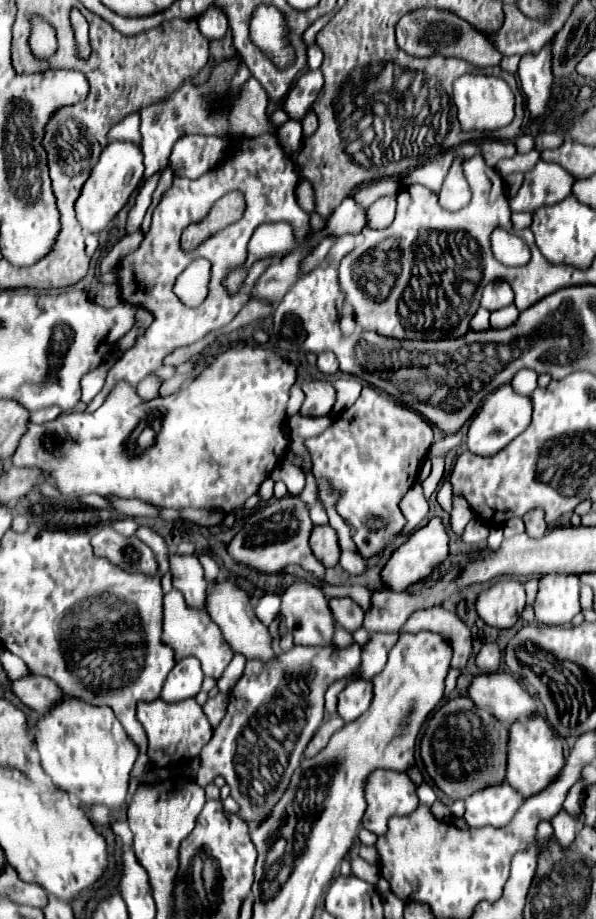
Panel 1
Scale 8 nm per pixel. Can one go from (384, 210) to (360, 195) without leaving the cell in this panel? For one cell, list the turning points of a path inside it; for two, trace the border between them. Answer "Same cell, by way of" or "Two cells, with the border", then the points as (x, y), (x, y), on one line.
Two cells, with the border (367, 208), (371, 204), (374, 204), (379, 198), (381, 198), (381, 196), (393, 195), (395, 192), (398, 192)

